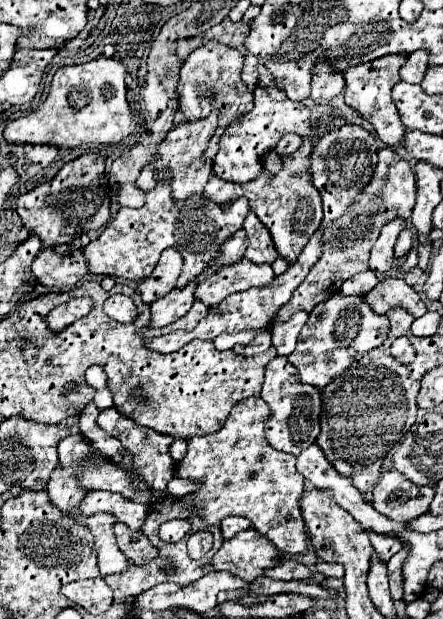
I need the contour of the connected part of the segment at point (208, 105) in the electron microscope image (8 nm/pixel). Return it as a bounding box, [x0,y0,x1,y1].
[178,41,254,157]

